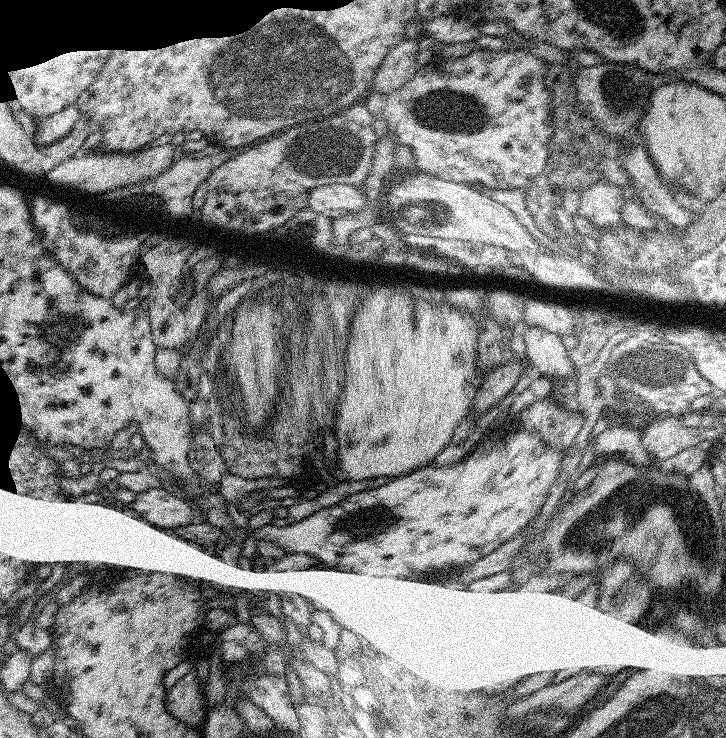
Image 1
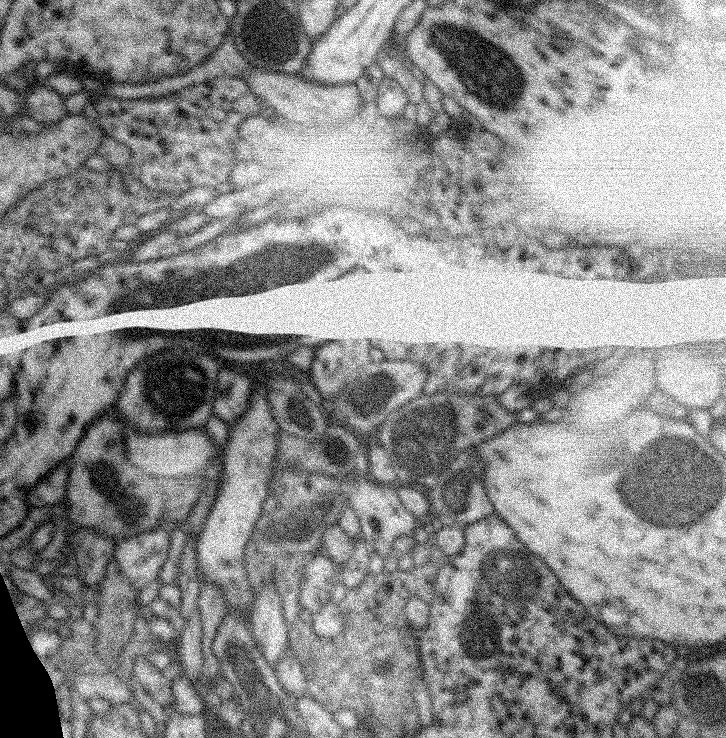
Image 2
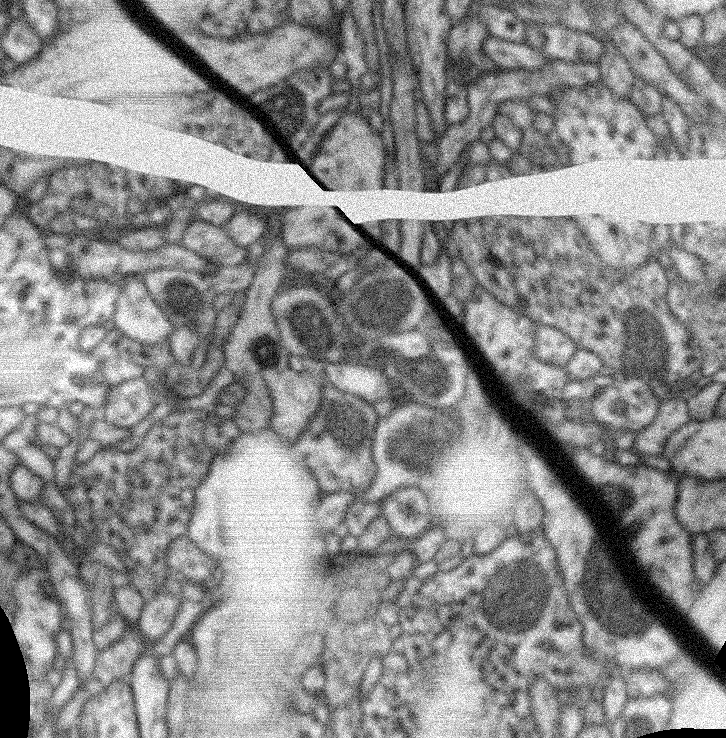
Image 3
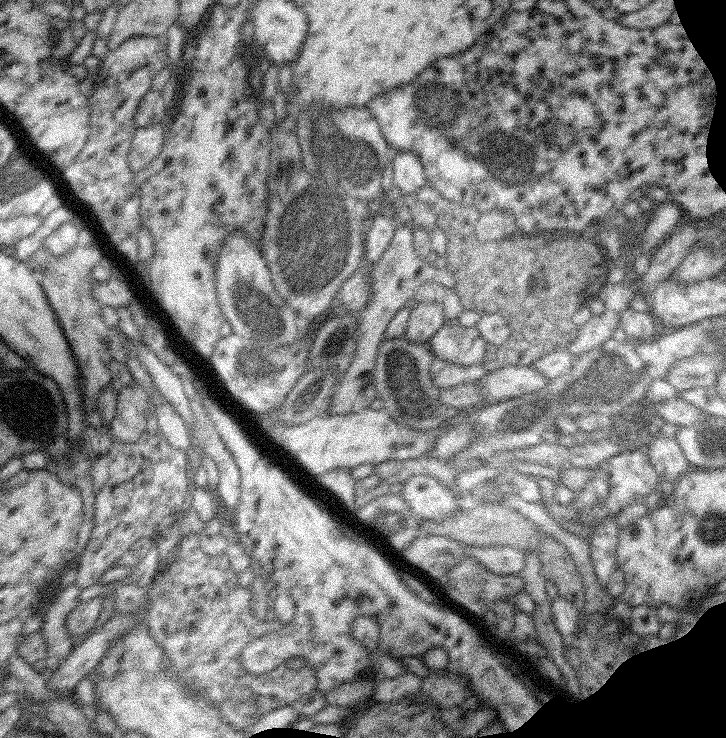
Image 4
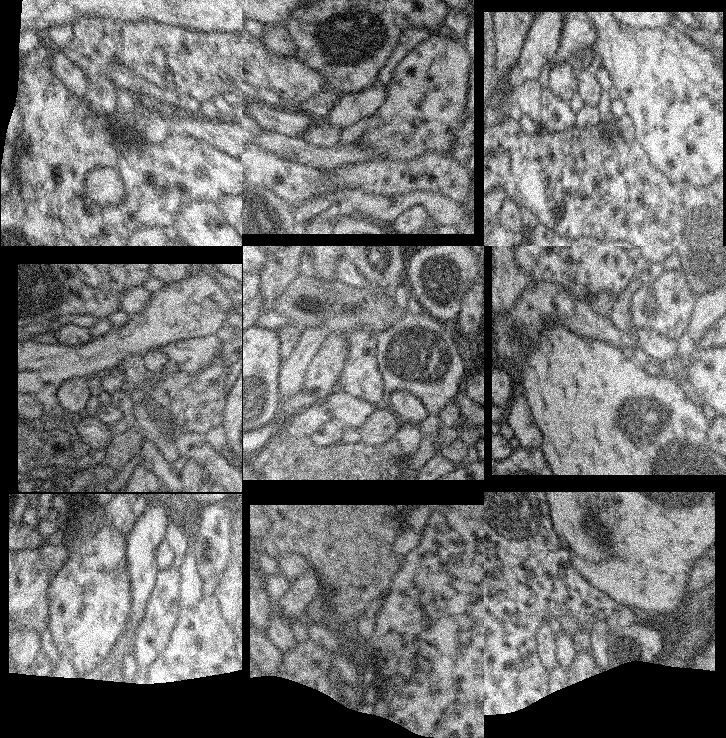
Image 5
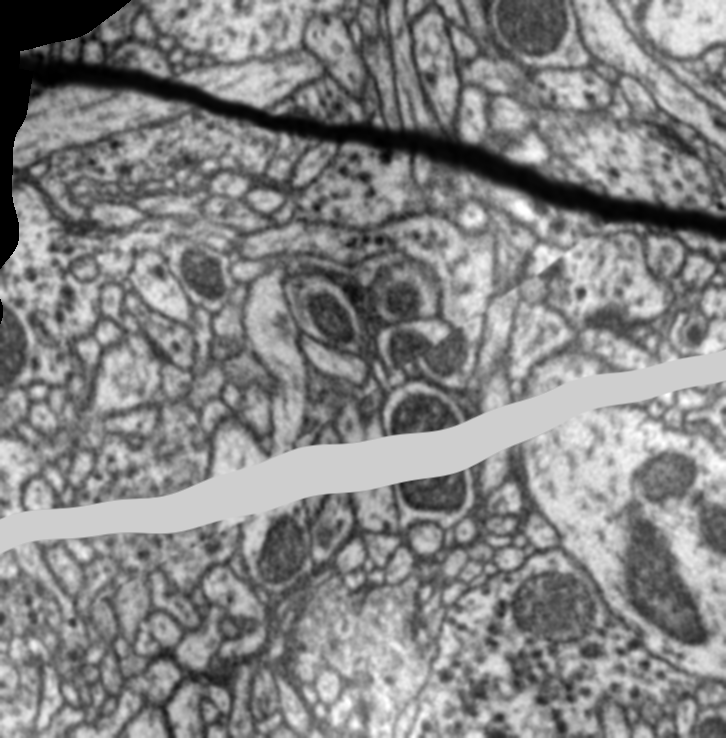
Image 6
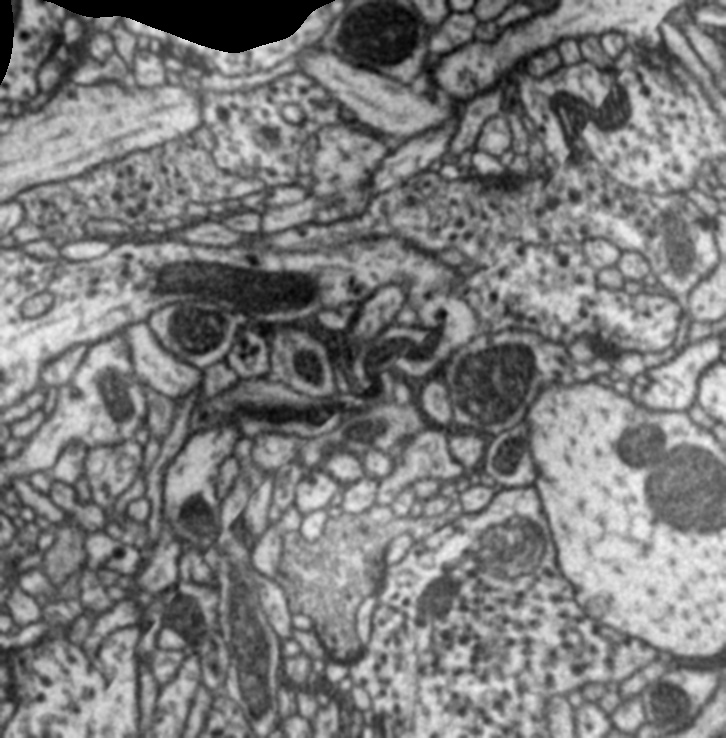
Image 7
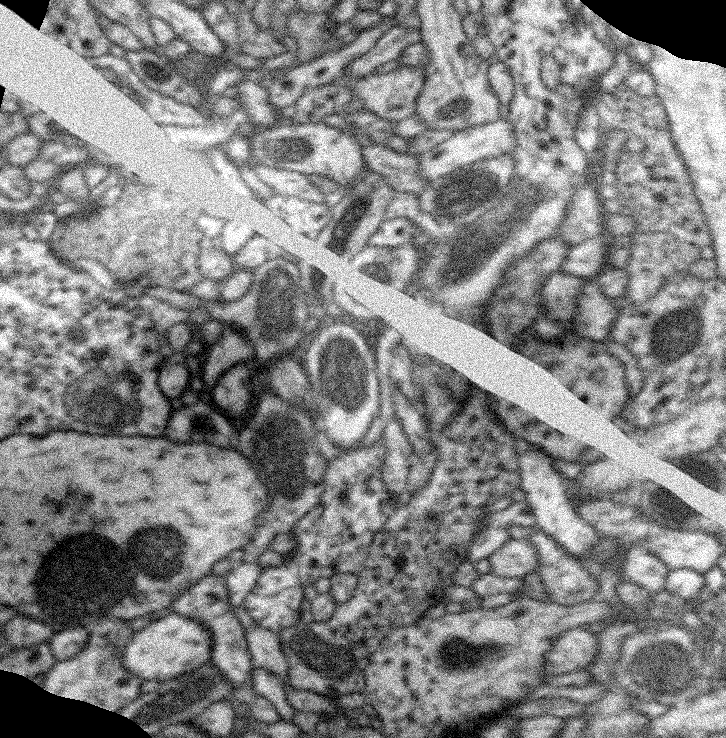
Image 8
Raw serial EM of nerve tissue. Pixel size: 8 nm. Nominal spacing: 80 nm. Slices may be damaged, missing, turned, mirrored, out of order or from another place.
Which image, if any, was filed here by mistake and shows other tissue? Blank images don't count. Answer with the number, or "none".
1

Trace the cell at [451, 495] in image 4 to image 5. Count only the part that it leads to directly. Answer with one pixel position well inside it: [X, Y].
[196, 354]

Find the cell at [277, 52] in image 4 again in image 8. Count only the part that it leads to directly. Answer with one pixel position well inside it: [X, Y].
[204, 602]

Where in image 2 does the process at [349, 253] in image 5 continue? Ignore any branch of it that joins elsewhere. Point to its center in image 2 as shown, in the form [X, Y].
[291, 408]

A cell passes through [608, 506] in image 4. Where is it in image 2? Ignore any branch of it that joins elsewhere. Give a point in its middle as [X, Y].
[185, 734]

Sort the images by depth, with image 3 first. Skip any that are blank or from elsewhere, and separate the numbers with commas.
3, 6, 5, 8, 7, 2, 4

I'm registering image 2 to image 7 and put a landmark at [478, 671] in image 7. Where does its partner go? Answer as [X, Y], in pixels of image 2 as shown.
[548, 702]

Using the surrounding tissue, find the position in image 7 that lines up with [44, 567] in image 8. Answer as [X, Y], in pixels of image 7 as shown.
[702, 527]

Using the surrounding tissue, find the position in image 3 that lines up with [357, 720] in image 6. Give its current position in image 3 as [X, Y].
[313, 681]

